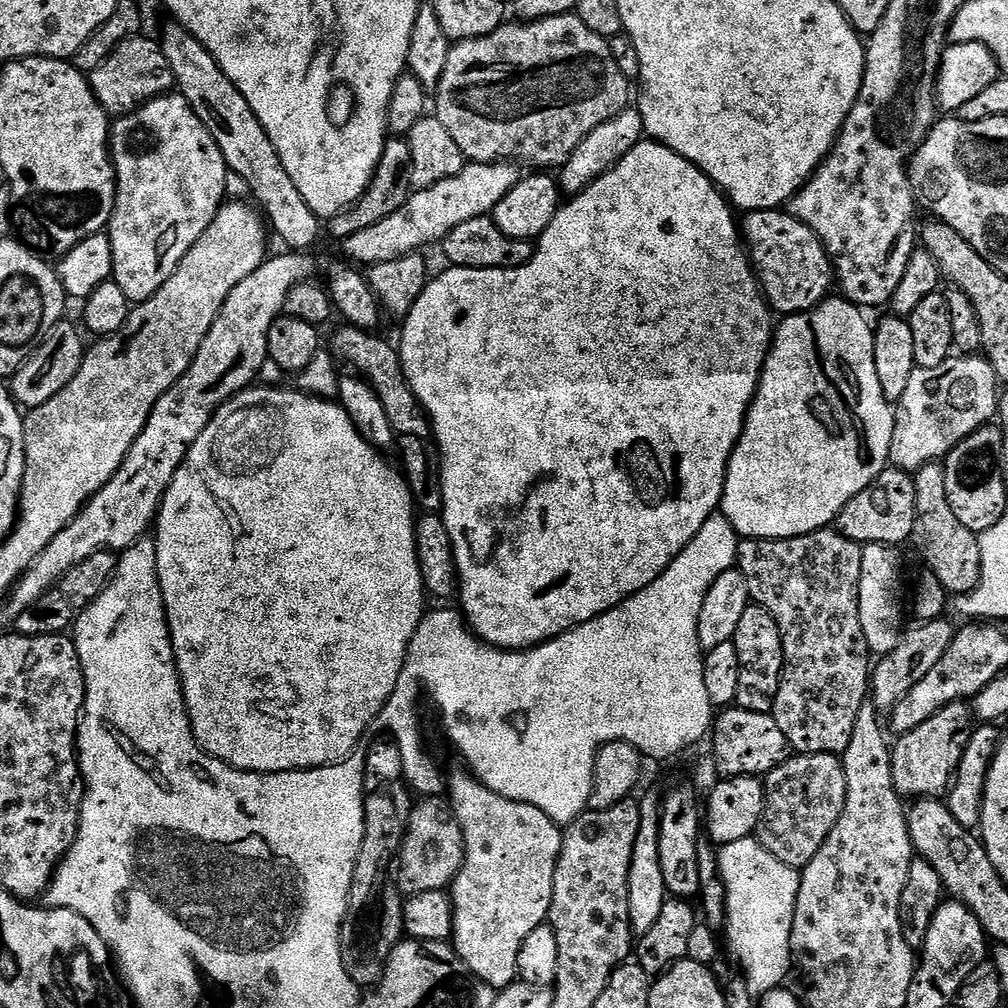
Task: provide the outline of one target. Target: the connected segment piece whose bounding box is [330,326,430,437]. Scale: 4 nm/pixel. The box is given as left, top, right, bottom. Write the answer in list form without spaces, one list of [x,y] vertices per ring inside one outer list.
[[[340,326],[340,329],[332,336],[330,348],[337,361],[344,363],[345,360],[352,367],[349,369],[353,373],[363,376],[371,384],[374,394],[378,394],[378,398],[382,400],[382,406],[386,406],[386,414],[390,418],[392,429],[397,434],[427,437],[430,432],[428,414],[412,392],[412,387],[408,385],[399,351],[393,345],[391,348],[382,337],[376,335],[380,334],[372,330]]]

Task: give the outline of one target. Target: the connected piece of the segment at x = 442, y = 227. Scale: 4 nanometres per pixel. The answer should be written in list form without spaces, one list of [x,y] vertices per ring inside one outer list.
[[[465,163],[464,169],[454,178],[446,178],[446,182],[438,182],[429,188],[417,188],[408,197],[401,208],[394,210],[390,218],[382,218],[374,226],[366,230],[358,230],[350,239],[343,241],[342,248],[349,261],[356,266],[371,266],[382,262],[392,262],[394,258],[408,256],[412,252],[424,250],[427,244],[439,245],[454,230],[454,226],[462,226],[462,222],[470,222],[470,218],[487,216],[494,206],[514,190],[514,186],[522,179],[522,172],[515,163],[498,164]]]

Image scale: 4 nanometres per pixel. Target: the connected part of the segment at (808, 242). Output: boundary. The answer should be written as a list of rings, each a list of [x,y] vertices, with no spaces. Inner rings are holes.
[[[771,208],[743,213],[742,243],[773,313],[781,317],[793,316],[817,308],[822,301],[829,299],[831,292],[828,291],[834,288],[832,260],[818,234],[794,218],[791,211]]]

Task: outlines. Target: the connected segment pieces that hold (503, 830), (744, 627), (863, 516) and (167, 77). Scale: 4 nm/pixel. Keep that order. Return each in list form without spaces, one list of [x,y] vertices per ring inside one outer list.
[[[463,771],[464,772],[454,773],[452,777],[449,775],[446,780],[446,799],[448,803],[451,804],[452,812],[456,815],[456,820],[460,823],[460,829],[464,835],[464,864],[460,867],[460,872],[450,885],[450,895],[452,898],[451,943],[462,958],[462,962],[468,967],[477,980],[486,982],[491,988],[503,990],[517,979],[516,962],[518,960],[518,950],[522,948],[522,942],[526,942],[526,934],[530,934],[530,930],[534,930],[539,924],[547,921],[548,911],[552,905],[556,863],[560,857],[564,837],[562,835],[561,825],[555,824],[550,817],[546,814],[542,814],[542,810],[538,810],[529,804],[514,802],[510,798],[502,798],[498,794],[494,794],[494,790],[490,790],[482,781],[477,780],[471,771]]]
[[[749,603],[746,614],[738,621],[738,630],[731,638],[738,650],[738,694],[735,707],[742,710],[771,713],[772,704],[778,694],[780,675],[784,669],[782,634],[778,622],[758,604]]]
[[[887,467],[866,486],[866,490],[858,490],[846,506],[836,515],[835,531],[841,532],[855,544],[890,544],[901,546],[908,544],[914,530],[916,517],[916,482],[911,472],[904,472],[900,468]]]
[[[141,34],[122,42],[90,74],[92,89],[98,102],[108,112],[109,117],[119,118],[129,116],[147,100],[157,100],[160,96],[167,96],[176,88],[174,70],[170,70],[170,62],[166,62],[166,54],[162,50],[159,39],[152,40],[147,34]]]

